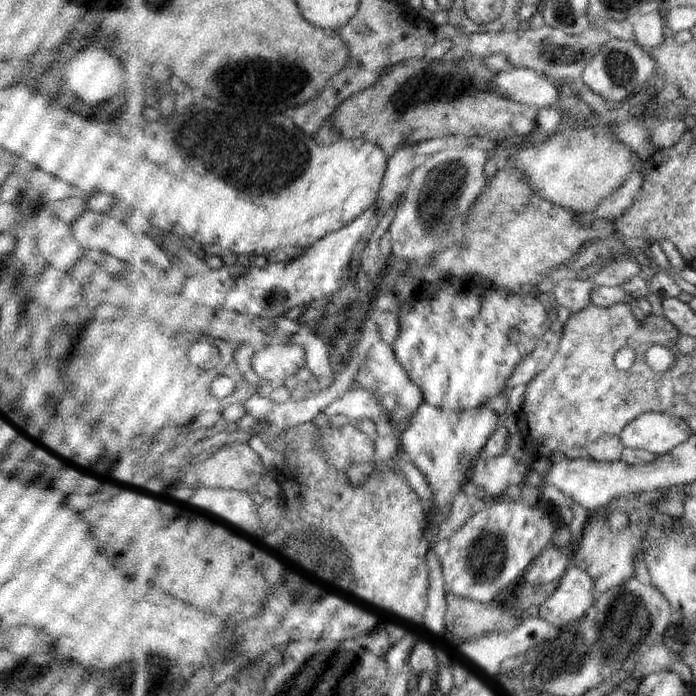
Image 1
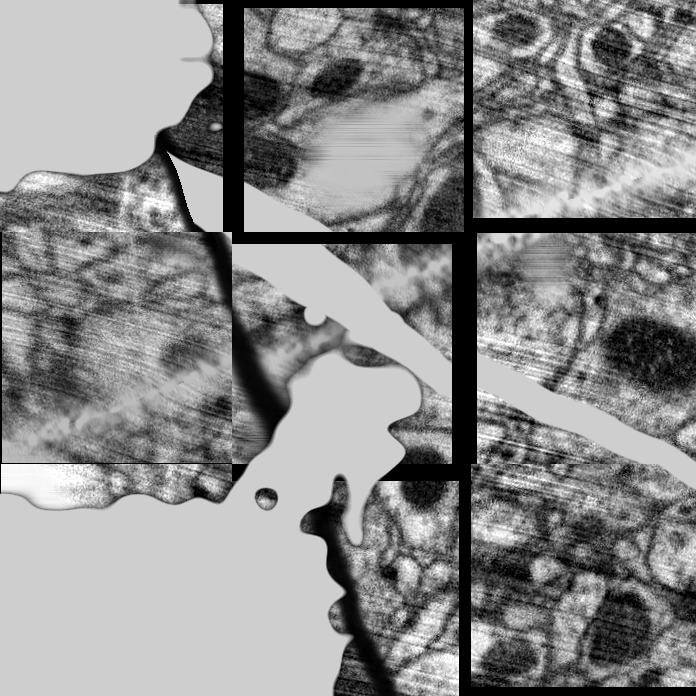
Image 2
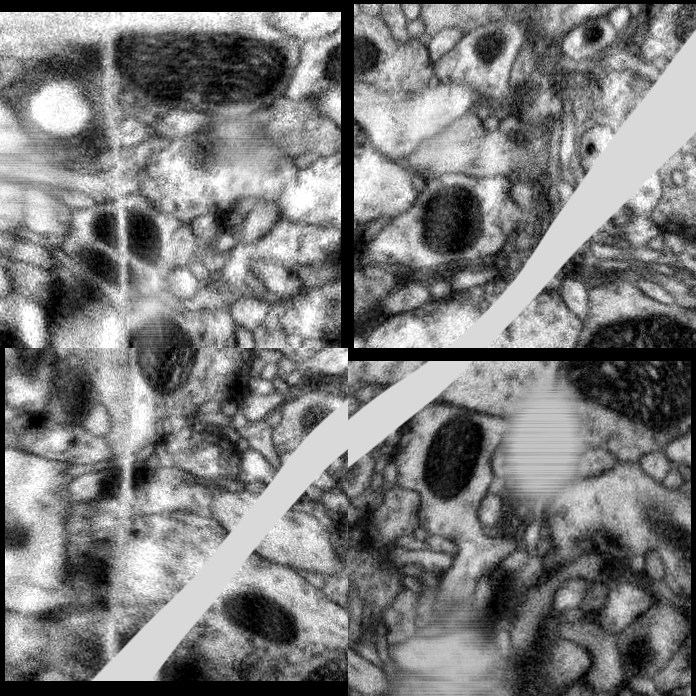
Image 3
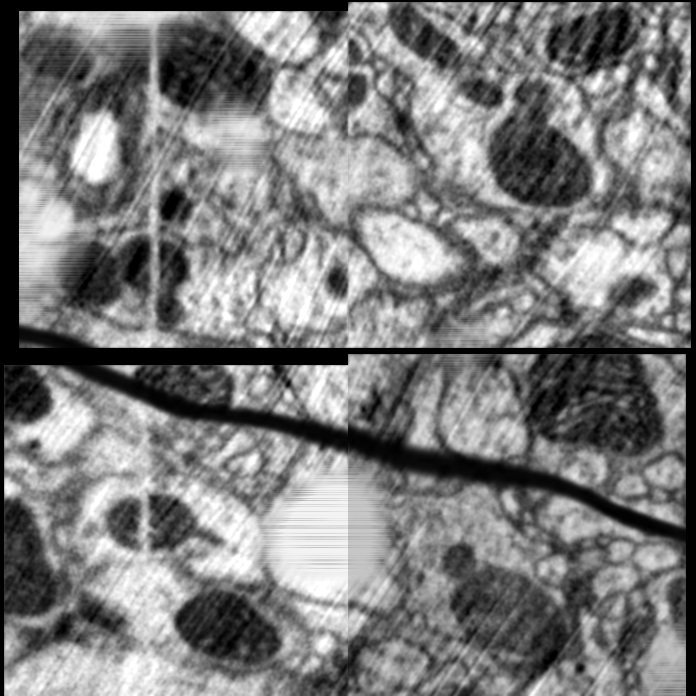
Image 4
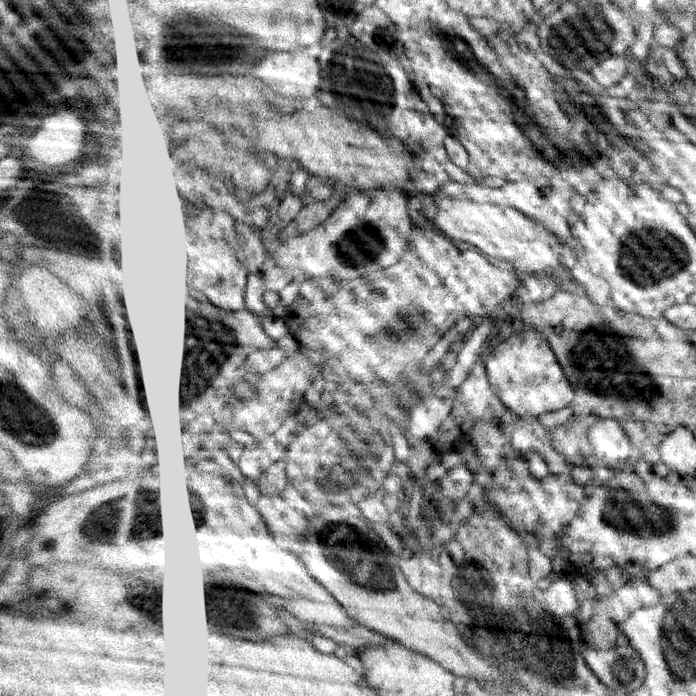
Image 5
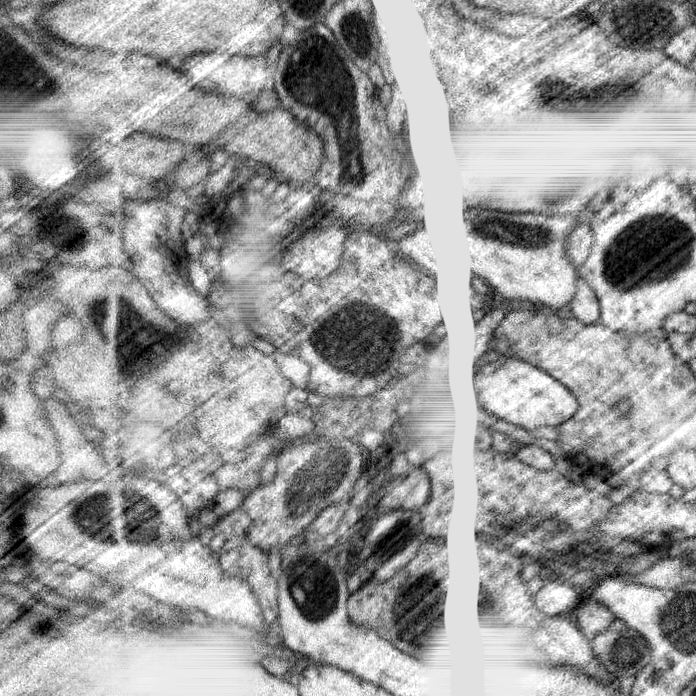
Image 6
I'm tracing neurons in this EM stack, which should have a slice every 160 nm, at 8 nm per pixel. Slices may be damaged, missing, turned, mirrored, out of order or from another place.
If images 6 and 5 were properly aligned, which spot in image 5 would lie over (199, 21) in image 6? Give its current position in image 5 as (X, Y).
(234, 19)

